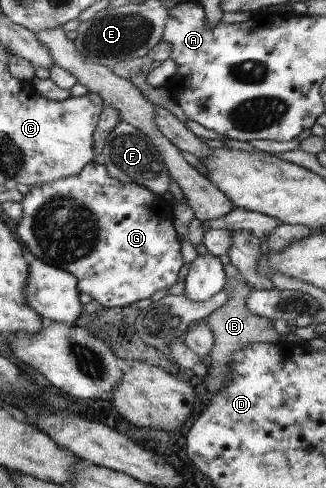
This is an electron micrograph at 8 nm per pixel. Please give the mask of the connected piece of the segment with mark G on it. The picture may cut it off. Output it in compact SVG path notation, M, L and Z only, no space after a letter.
M103 162L93 163L79 174L37 183L21 199L23 217L17 223L17 236L29 252L49 266L66 270L78 280L78 291L95 298L103 306L129 306L177 284L183 264L181 240L173 218L161 212L163 200L156 192L135 182L123 182L107 171Z

